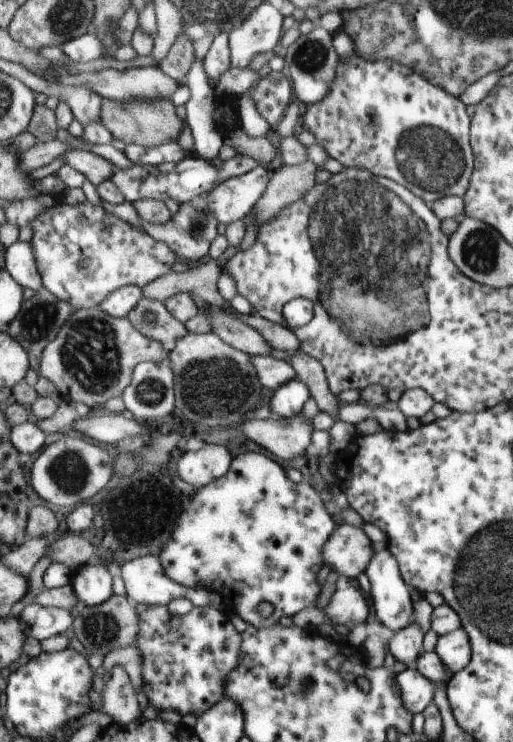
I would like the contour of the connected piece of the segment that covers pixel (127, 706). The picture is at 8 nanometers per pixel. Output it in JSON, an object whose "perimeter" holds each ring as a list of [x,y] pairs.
{"perimeter":[[[117,665],[111,669],[111,678],[101,696],[102,712],[109,715],[113,722],[129,724],[142,718],[135,687],[124,666]]]}

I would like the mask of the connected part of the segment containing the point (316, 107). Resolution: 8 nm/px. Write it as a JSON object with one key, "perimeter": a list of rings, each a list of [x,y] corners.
{"perimeter":[[[342,27],[331,35],[337,55],[335,76],[331,88],[319,102],[302,106],[303,130],[313,134],[316,144],[343,168],[363,168],[371,174],[392,180],[407,188],[411,194],[416,194],[430,208],[438,197],[463,197],[468,190],[469,174],[473,172],[472,150],[467,144],[469,116],[463,110],[465,104],[457,96],[433,86],[409,67],[385,59],[367,62],[359,58],[353,38],[349,38]]]}

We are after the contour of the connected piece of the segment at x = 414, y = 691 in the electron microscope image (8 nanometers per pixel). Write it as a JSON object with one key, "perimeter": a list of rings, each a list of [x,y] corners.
{"perimeter":[[[408,668],[394,674],[394,681],[399,688],[399,696],[405,710],[408,710],[411,716],[422,714],[433,698],[432,681],[423,678],[415,669]]]}

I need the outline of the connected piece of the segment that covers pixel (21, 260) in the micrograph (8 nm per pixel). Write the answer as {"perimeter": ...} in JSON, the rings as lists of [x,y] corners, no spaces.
{"perimeter":[[[16,241],[6,248],[6,260],[13,278],[16,278],[16,281],[24,288],[31,288],[36,293],[44,287],[44,280],[40,274],[40,267],[37,266],[33,248],[33,241]]]}

